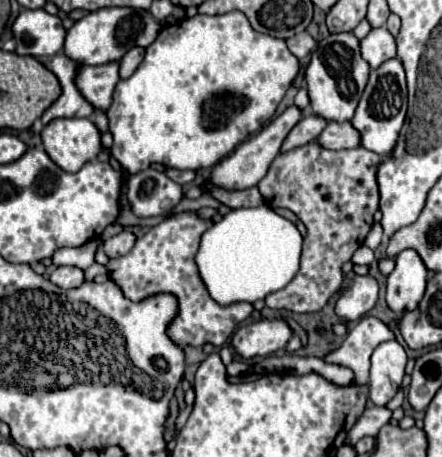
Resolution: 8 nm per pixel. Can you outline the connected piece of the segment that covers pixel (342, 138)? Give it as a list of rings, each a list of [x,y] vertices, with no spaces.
[[[330,121],[316,141],[326,149],[354,149],[360,147],[360,139],[362,135],[350,123]]]

